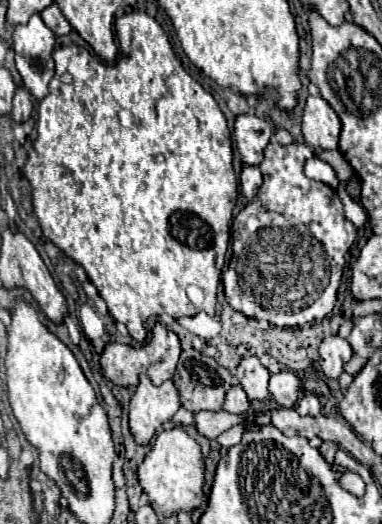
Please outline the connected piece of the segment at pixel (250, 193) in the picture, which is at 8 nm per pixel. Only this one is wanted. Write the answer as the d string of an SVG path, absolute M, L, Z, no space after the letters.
M244 165L242 167L242 173L240 173L240 193L244 195L244 199L246 201L252 201L256 197L256 191L258 191L260 185L262 185L260 169L258 167L250 167L250 165Z

